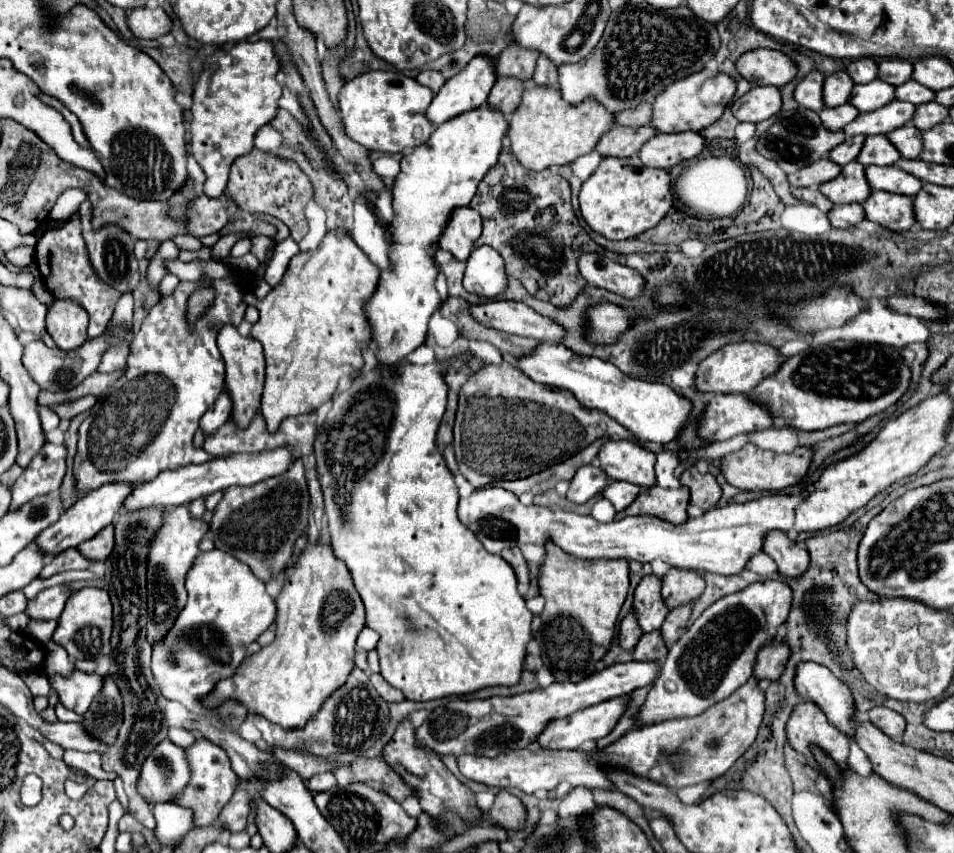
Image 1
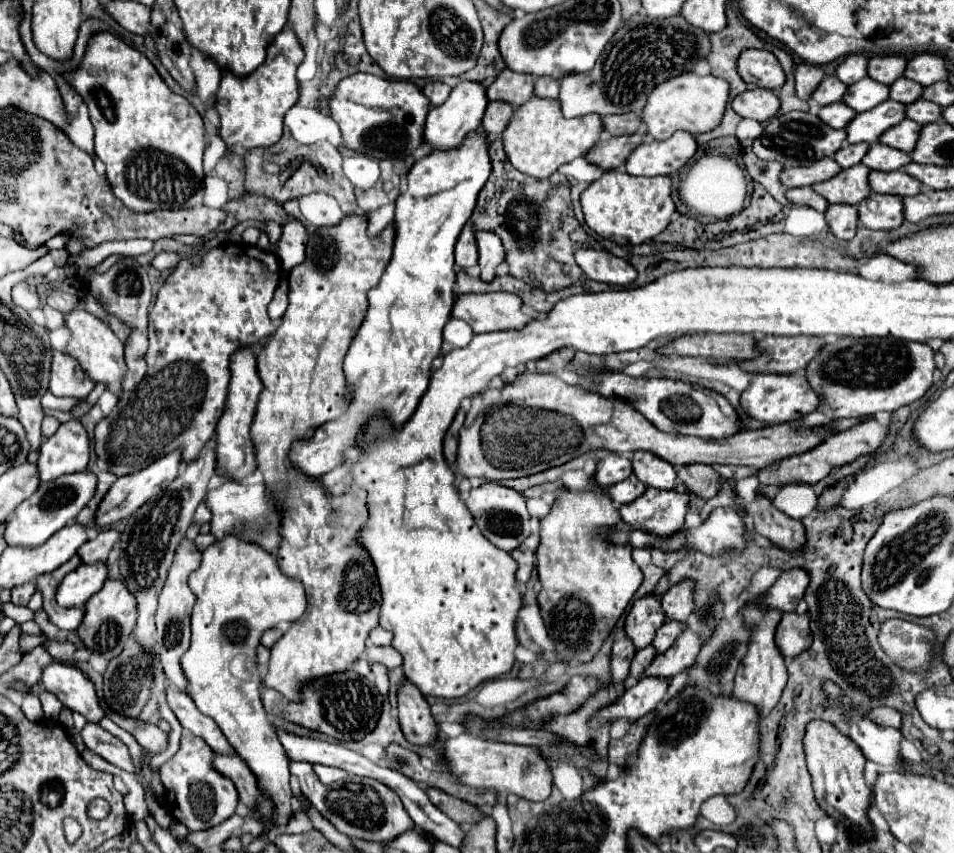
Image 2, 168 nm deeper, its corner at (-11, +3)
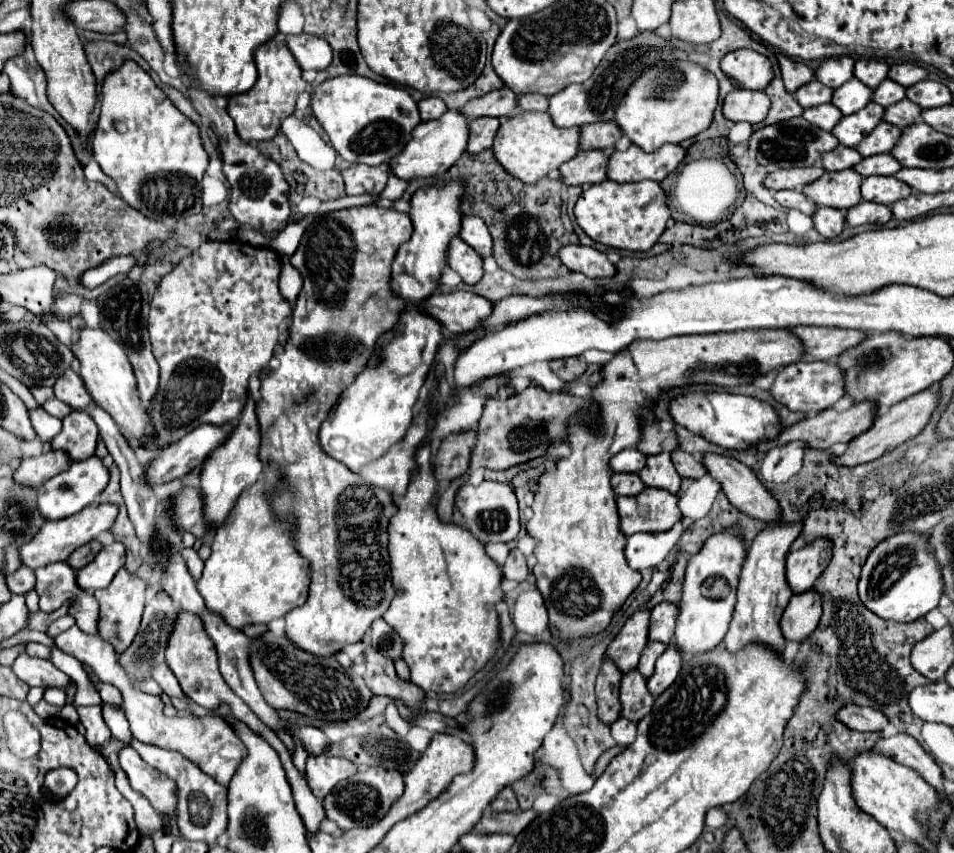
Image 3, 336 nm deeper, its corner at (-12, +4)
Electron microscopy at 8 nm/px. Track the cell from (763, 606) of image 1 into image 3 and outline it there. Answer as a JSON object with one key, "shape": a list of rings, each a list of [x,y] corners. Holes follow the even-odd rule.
{"shape":[[[826,539],[806,543],[802,549],[790,551],[786,559],[786,579],[794,593],[812,589],[814,581],[832,559],[832,545]]]}

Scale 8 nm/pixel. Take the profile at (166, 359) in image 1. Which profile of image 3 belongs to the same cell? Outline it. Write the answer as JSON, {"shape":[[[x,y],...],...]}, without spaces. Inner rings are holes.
{"shape":[[[204,241],[192,255],[184,257],[168,275],[162,277],[152,303],[150,303],[150,312],[148,315],[148,334],[154,357],[160,365],[160,389],[156,393],[156,401],[152,401],[154,405],[148,407],[150,415],[162,415],[162,429],[160,429],[160,437],[158,437],[158,445],[168,445],[172,441],[182,439],[186,433],[190,433],[192,429],[196,429],[202,423],[212,423],[212,425],[228,425],[228,429],[238,423],[238,417],[246,405],[248,399],[248,381],[250,375],[254,371],[254,375],[258,379],[264,379],[264,375],[268,375],[270,369],[270,359],[274,355],[274,347],[278,345],[278,335],[280,331],[286,329],[286,319],[292,315],[292,305],[280,295],[278,291],[278,277],[280,277],[280,255],[274,253],[272,249],[260,249],[260,247],[252,247],[246,243],[238,243],[238,241],[226,241],[226,243],[212,243],[212,241]]]}

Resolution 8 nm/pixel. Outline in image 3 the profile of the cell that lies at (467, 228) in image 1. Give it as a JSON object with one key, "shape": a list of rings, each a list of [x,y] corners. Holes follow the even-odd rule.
{"shape":[[[454,237],[448,245],[448,265],[462,277],[464,283],[468,285],[476,285],[482,275],[484,275],[484,269],[482,269],[482,257],[470,247],[466,245],[464,241],[460,241],[460,237]]]}

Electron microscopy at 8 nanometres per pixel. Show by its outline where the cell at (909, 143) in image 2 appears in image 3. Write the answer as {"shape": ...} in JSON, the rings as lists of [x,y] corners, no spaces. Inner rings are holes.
{"shape":[[[882,121],[856,145],[856,151],[862,157],[888,153],[888,149],[892,149],[892,145],[896,145],[896,137],[900,137],[900,129],[894,125],[886,125]]]}

